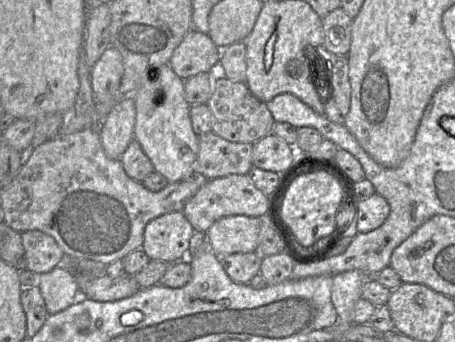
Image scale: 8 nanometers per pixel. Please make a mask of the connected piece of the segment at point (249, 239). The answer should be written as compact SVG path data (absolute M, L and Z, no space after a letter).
M234 215L214 222L205 233L206 246L218 257L258 251L259 217Z

